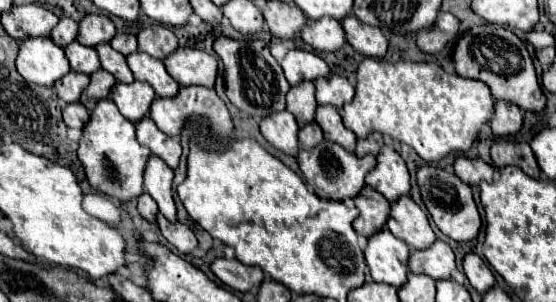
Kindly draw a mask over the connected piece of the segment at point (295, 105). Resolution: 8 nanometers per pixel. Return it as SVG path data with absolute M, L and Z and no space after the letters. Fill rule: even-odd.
M303 82L301 86L295 86L287 94L287 110L295 116L299 126L307 126L315 122L315 110L317 110L317 100L315 100L315 86L313 82Z

